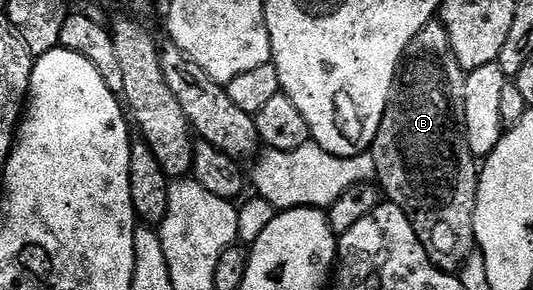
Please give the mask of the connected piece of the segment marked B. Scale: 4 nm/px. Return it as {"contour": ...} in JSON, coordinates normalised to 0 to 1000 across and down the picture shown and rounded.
{"contour":[[[801,79],[758,172],[735,328],[728,338],[728,372],[694,528],[705,572],[704,628],[719,683],[762,731],[777,803],[803,866],[807,900],[824,934],[861,938],[887,866],[895,862],[889,748],[901,607],[895,538],[887,534],[874,472],[874,252],[852,197],[852,169],[831,79]]]}

